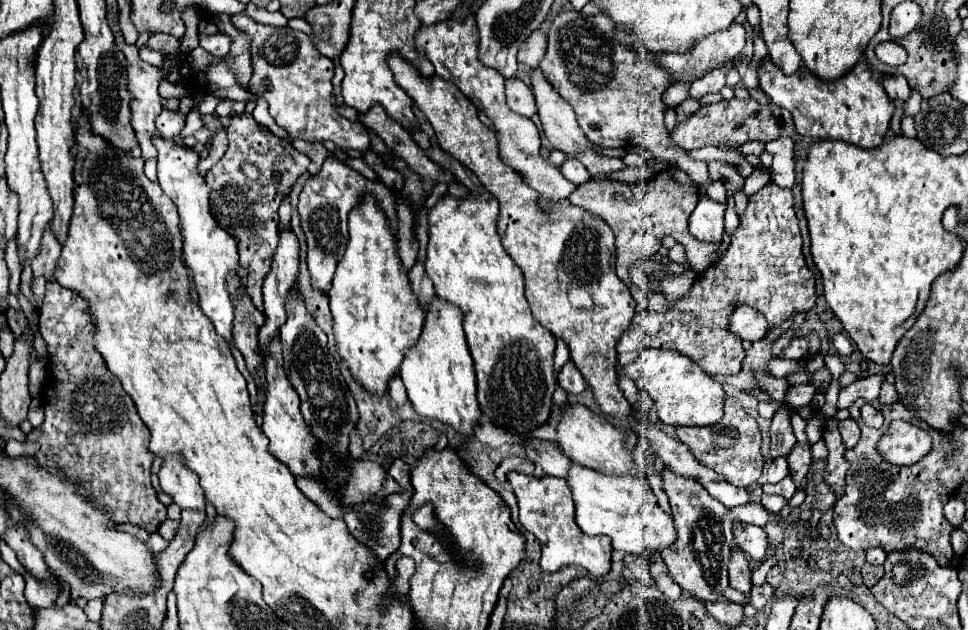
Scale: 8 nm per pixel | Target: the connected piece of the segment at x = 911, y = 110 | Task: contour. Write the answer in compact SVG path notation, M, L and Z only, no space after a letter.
M911 90L911 96L905 100L905 114L915 116L919 112L919 104L921 104L921 94L917 90Z

